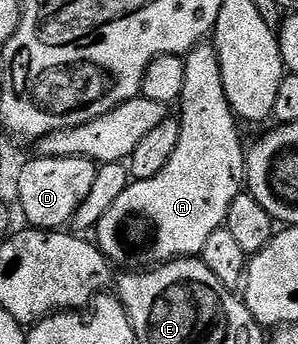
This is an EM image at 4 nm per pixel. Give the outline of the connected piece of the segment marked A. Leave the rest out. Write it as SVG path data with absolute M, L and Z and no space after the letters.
M214 43L198 44L192 52L187 53L185 90L181 90L181 98L177 101L178 108L177 150L173 150L173 158L165 162L165 170L161 170L161 174L153 178L131 180L113 206L105 211L105 216L97 227L99 249L112 265L120 264L120 269L150 270L161 264L168 264L171 260L198 257L203 251L205 241L213 235L213 230L226 225L233 198L237 198L244 191L247 175L245 144L243 148L243 140L239 137L240 125L225 98L225 86L221 82L221 62L217 58Z

